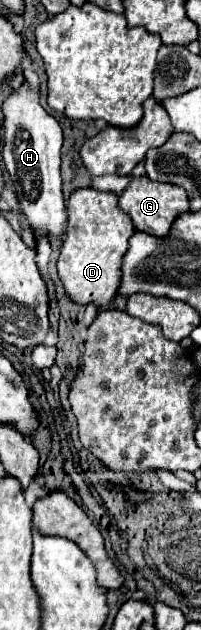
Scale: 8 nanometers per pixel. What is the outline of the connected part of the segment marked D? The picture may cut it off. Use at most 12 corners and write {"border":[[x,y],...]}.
{"border":[[118,195],[68,199],[58,275],[76,303],[106,307],[134,225]]}

